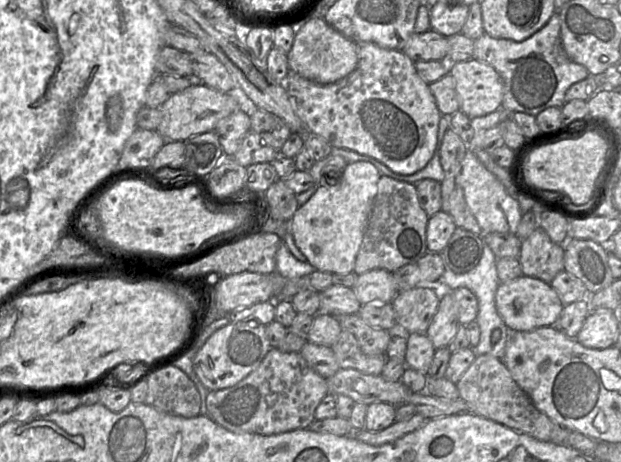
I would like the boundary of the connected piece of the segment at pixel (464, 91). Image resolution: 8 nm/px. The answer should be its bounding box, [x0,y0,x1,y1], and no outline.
[449,58,503,119]

